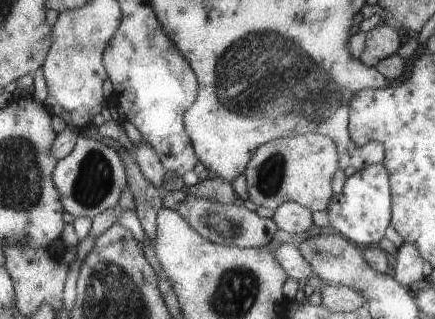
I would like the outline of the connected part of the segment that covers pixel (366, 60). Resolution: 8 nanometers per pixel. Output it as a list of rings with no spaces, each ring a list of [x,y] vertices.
[[[384,23],[368,32],[367,47],[360,58],[365,65],[377,68],[383,60],[398,54],[398,50],[402,47],[400,34],[395,28]]]

